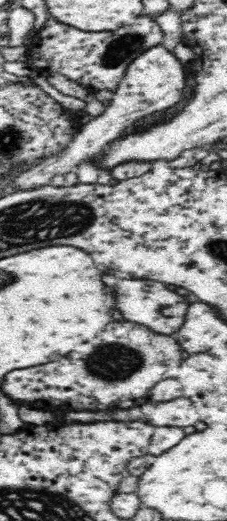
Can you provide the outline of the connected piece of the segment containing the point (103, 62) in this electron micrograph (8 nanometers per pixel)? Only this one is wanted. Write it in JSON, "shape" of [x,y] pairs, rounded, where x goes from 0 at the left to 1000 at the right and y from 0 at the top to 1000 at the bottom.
{"shape":[[[612,31],[586,38],[586,46],[559,46],[489,61],[370,61],[260,46],[220,33],[123,84],[115,121],[141,138],[163,138],[181,146],[207,148],[251,138],[330,154],[405,177],[458,169],[502,177],[568,123],[639,96],[714,81],[718,61],[700,46],[656,31]]]}

